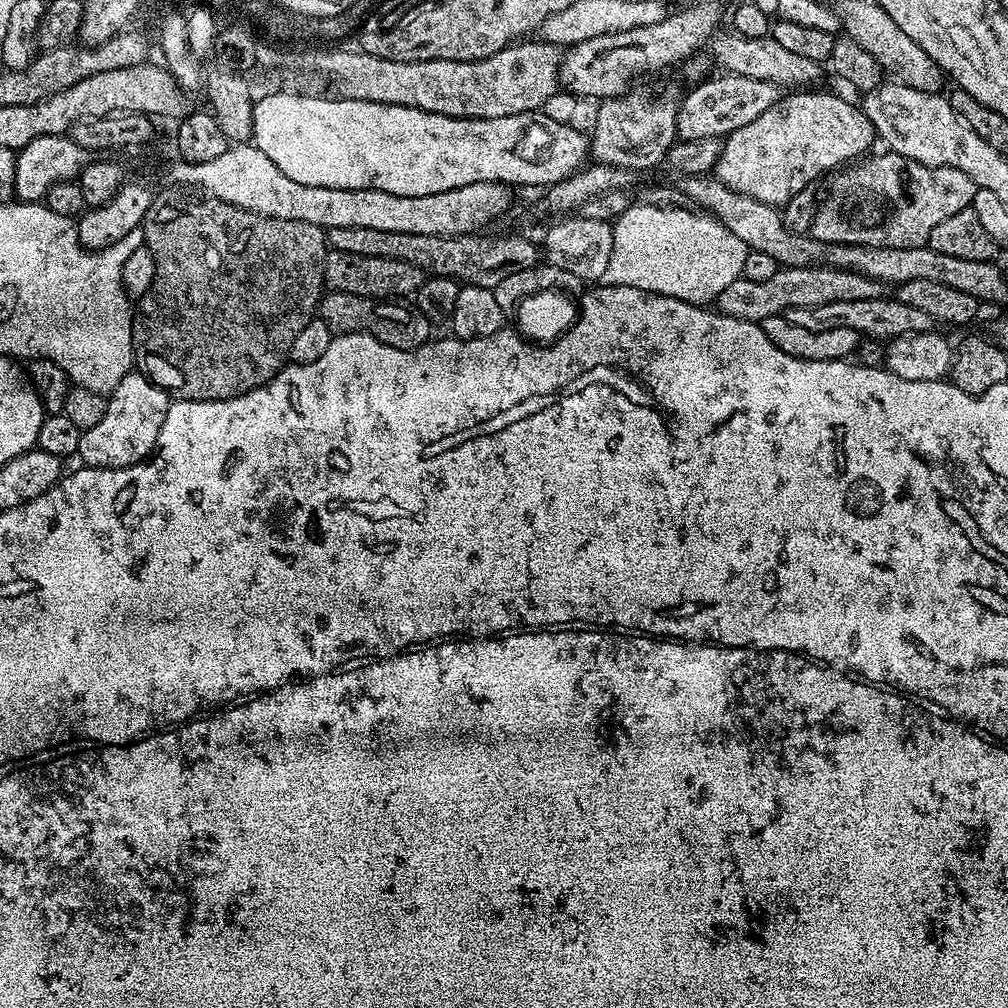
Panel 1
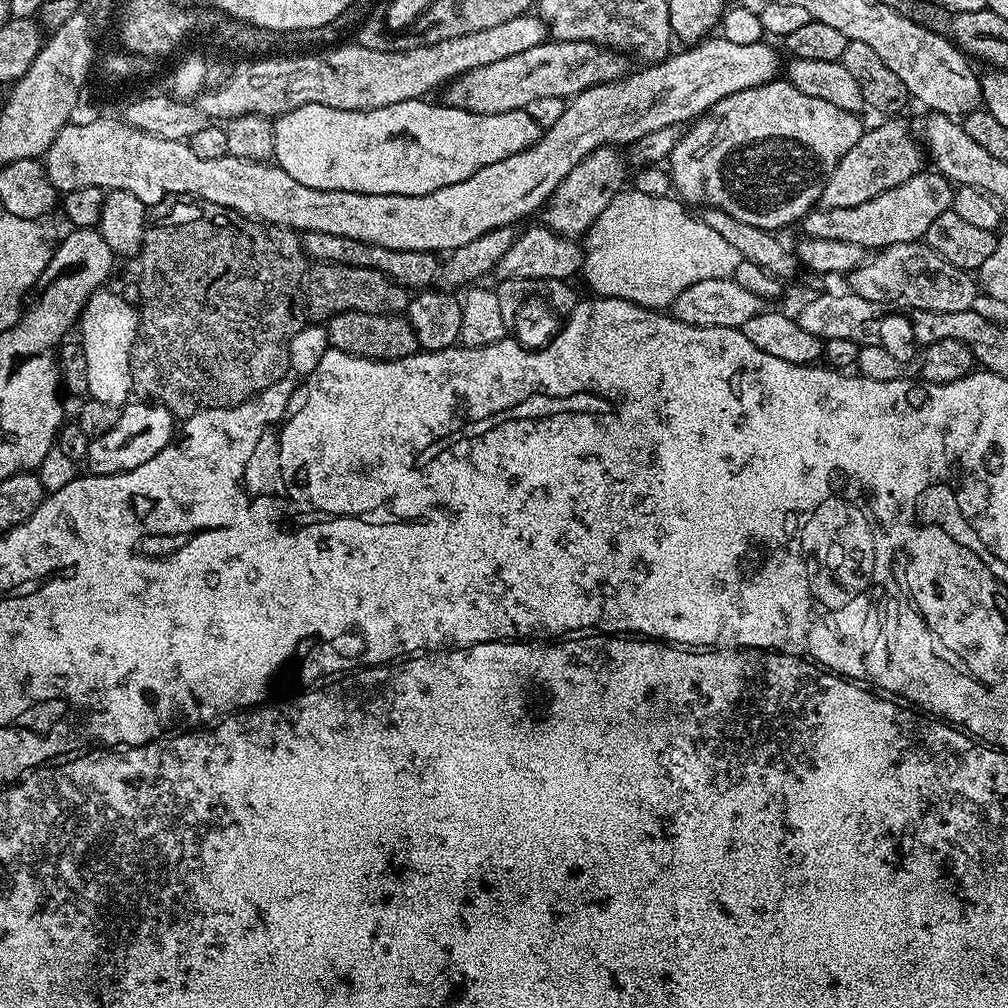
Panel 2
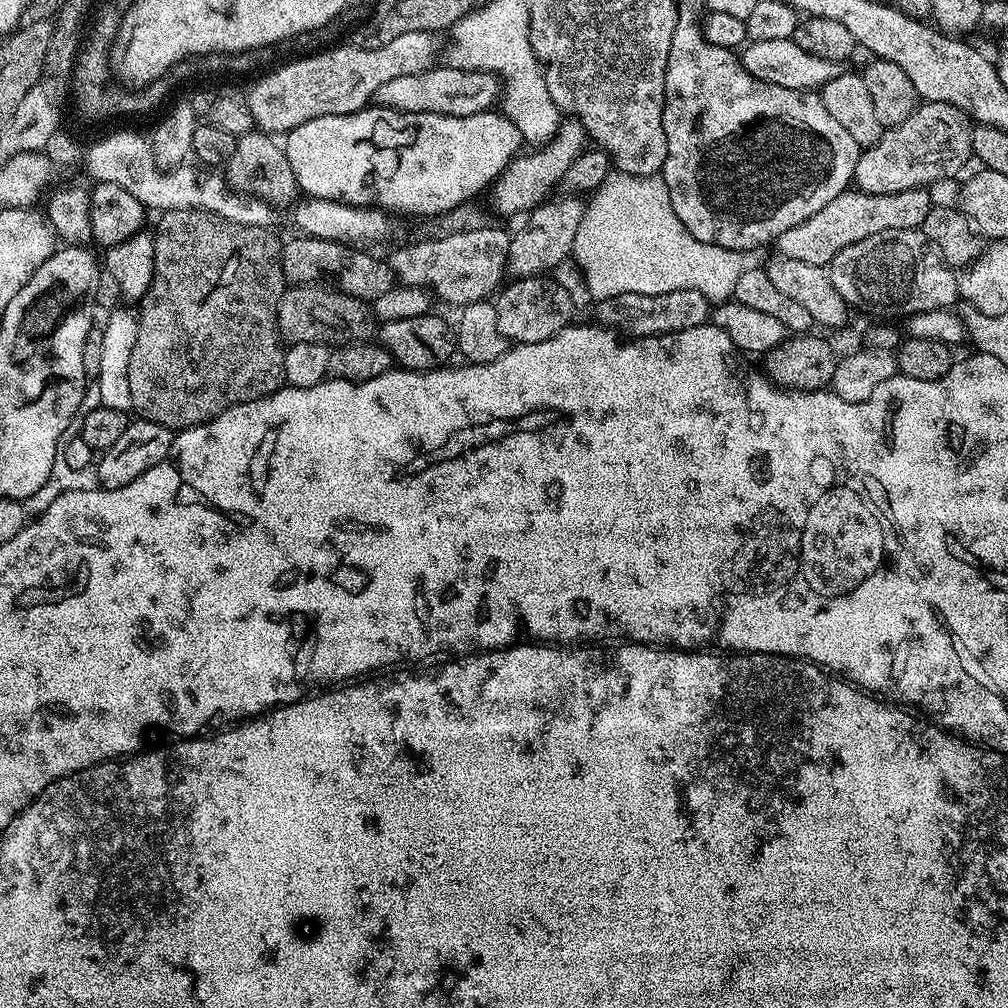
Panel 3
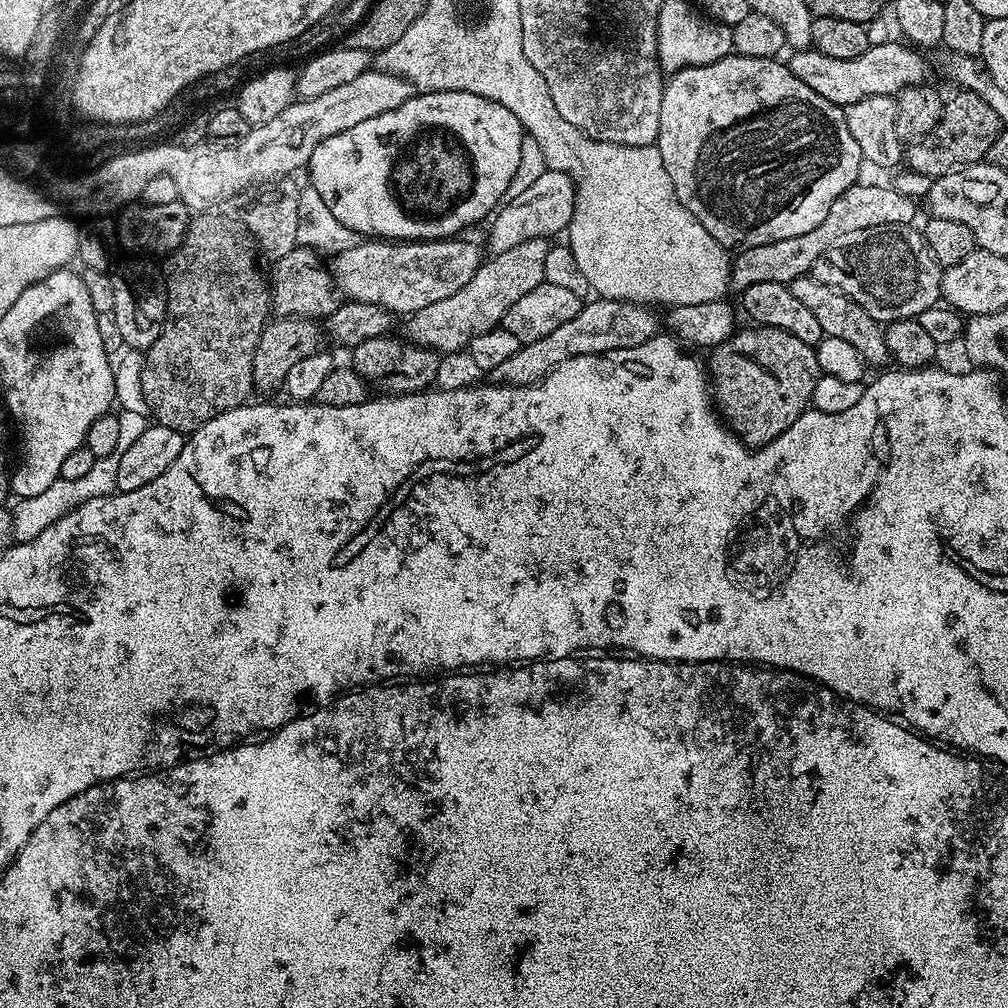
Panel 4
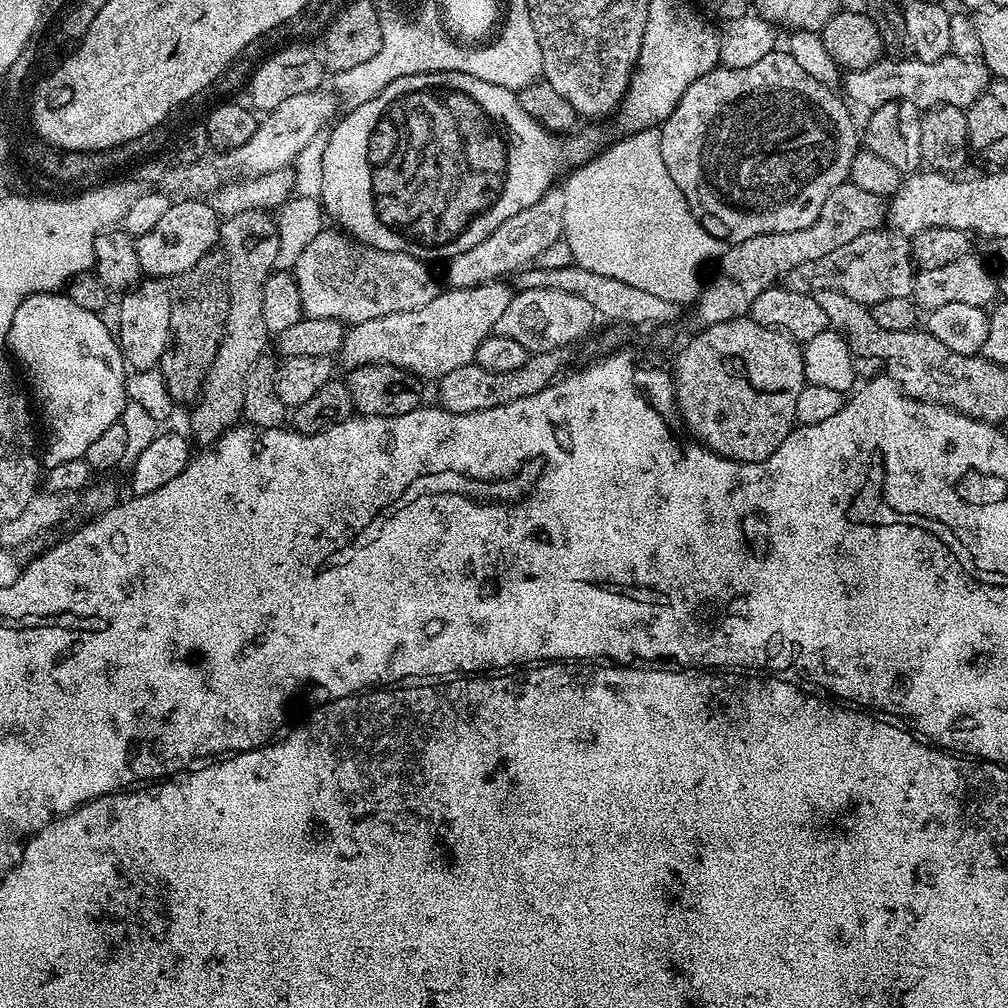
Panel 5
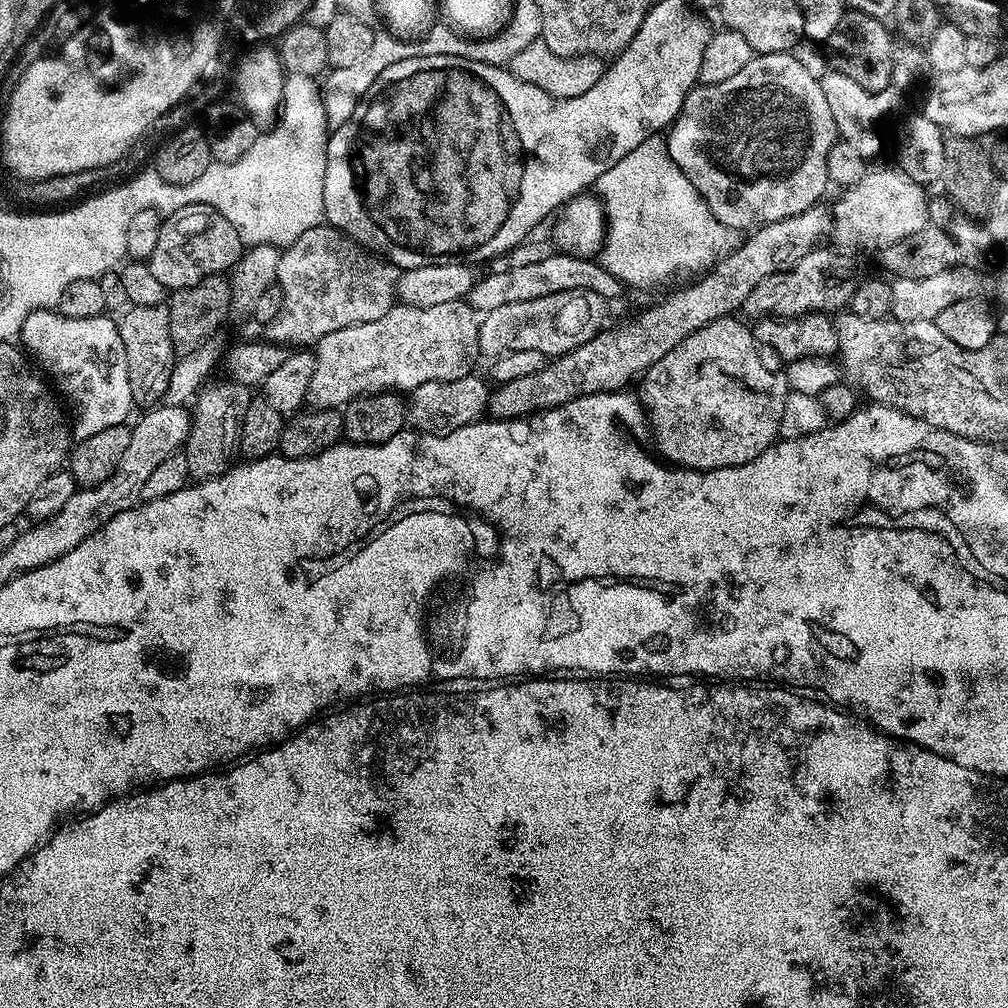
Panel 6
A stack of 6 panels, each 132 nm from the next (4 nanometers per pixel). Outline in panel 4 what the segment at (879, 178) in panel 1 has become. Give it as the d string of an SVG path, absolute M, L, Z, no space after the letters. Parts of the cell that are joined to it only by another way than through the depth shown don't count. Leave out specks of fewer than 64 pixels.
M851 184L846 191L830 206L830 214L810 230L810 234L798 234L798 238L782 238L778 242L766 242L762 246L741 248L731 261L732 274L730 284L733 289L743 290L754 286L754 282L778 282L791 285L794 278L809 275L818 262L828 254L831 248L841 243L843 236L852 236L855 232L871 233L886 224L912 224L915 221L917 201L906 194L898 194L891 186L883 188L880 184Z

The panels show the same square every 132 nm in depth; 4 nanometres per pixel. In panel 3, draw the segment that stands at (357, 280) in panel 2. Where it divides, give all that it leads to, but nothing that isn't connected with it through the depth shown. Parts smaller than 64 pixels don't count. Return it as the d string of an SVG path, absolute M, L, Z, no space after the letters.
M298 284L285 291L280 303L278 326L288 344L318 342L329 346L368 342L377 335L378 321L365 301L332 286Z

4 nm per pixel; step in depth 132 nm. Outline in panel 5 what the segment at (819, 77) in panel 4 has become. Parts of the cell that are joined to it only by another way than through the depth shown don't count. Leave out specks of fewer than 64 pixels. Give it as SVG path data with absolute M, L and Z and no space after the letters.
M951 54L933 64L915 58L888 59L881 58L866 70L843 73L842 84L844 80L845 92L843 95L853 105L861 104L864 110L871 110L891 100L905 100L914 102L914 106L921 110L937 108L940 104L967 110L988 89L990 83L990 73L980 60L963 60Z

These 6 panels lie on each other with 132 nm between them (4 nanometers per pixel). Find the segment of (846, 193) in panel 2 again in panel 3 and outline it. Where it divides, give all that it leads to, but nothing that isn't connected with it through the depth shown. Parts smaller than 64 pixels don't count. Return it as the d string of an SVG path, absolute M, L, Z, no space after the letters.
M925 101L914 114L898 125L893 125L870 148L863 149L855 166L853 183L862 192L872 194L894 194L904 190L928 187L939 179L958 178L962 168L971 161L974 124L970 116L958 110L952 103Z

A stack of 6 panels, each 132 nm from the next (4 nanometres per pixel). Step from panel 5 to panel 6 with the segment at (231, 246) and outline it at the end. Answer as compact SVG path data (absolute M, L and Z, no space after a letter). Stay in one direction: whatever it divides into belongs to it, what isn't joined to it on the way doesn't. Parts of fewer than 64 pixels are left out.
M224 378L221 384L209 383L200 389L194 397L194 405L190 415L192 417L192 429L188 432L188 443L184 445L182 451L188 463L188 475L193 481L212 480L215 476L220 476L233 467L234 459L238 452L238 441L240 439L240 419L248 405L254 399L253 389L246 384L238 384L231 378Z

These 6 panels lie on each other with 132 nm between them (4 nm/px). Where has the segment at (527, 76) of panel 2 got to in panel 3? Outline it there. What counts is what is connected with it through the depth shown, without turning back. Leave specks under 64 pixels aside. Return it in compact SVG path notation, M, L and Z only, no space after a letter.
M433 66L418 74L406 74L403 78L394 78L386 82L382 90L374 97L375 103L381 108L392 108L395 112L413 112L414 114L446 114L466 118L470 114L482 114L497 107L502 96L502 81L493 72L471 72L465 68L451 66Z

